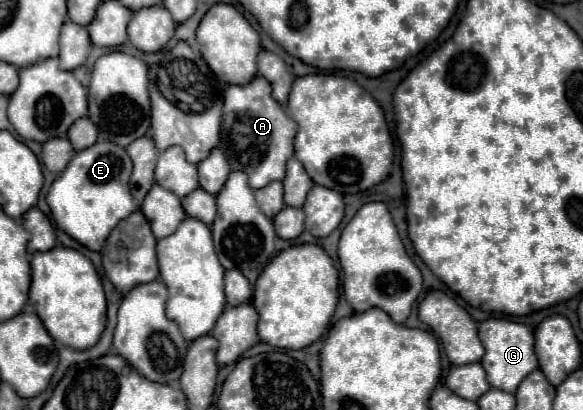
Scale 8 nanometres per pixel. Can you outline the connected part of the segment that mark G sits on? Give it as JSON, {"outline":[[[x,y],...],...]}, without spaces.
{"outline":[[[490,318],[480,322],[478,336],[486,350],[480,364],[486,370],[490,386],[500,388],[504,392],[516,392],[520,380],[524,380],[528,372],[538,368],[538,360],[534,354],[534,334],[528,326],[512,322],[512,320],[504,320],[504,318]]]}

